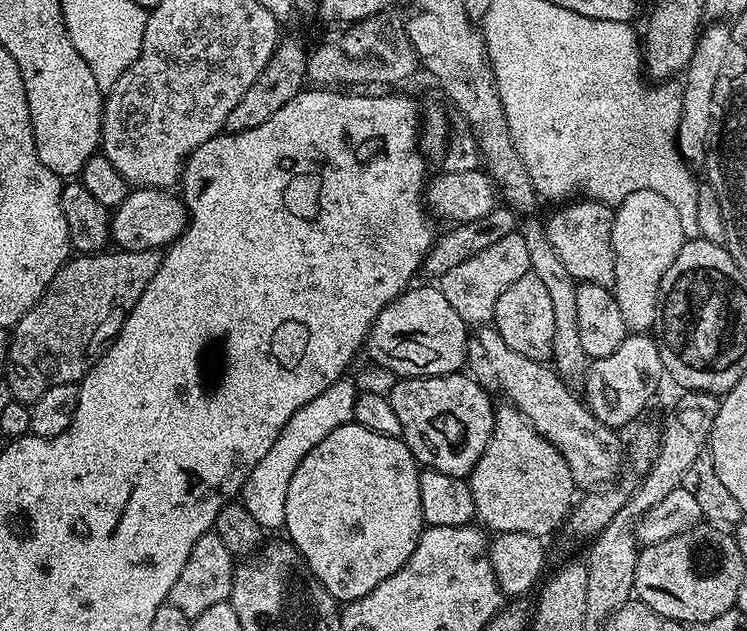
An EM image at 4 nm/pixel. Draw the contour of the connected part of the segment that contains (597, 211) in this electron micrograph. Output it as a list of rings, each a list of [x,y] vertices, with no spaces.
[[[576,198],[546,220],[550,246],[562,258],[572,279],[582,284],[611,288],[614,282],[614,246],[612,245],[613,209],[601,200]]]

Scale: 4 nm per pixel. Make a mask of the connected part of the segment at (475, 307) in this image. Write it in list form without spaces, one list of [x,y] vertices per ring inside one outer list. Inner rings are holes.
[[[514,231],[508,237],[499,238],[494,245],[486,247],[478,254],[459,262],[439,277],[440,293],[454,306],[458,318],[462,318],[469,326],[484,326],[492,320],[494,306],[502,293],[506,291],[522,274],[531,272],[530,253],[526,251],[526,242],[520,237],[519,231]]]

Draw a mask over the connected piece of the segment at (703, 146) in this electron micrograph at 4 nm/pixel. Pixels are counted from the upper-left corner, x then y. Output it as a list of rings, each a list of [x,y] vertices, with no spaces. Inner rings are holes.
[[[712,22],[709,23],[712,24],[703,29],[699,33],[699,36],[696,39],[696,45],[694,46],[694,52],[693,56],[690,58],[690,62],[686,69],[684,69],[682,73],[682,91],[680,94],[680,125],[678,126],[678,130],[676,131],[676,144],[679,147],[680,150],[680,157],[683,158],[687,164],[690,166],[700,166],[704,163],[704,156],[708,152],[708,135],[710,134],[710,126],[712,125],[712,103],[714,102],[714,86],[718,86],[718,74],[722,74],[722,65],[726,62],[726,46],[730,46],[730,27],[728,26],[722,26],[722,28],[719,28],[719,23]]]

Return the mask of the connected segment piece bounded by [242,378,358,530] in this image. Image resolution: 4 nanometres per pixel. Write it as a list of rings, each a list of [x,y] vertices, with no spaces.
[[[348,379],[335,380],[326,390],[322,390],[322,394],[299,408],[290,418],[290,422],[286,422],[278,438],[274,438],[270,450],[250,470],[242,489],[242,503],[264,530],[283,529],[286,518],[286,490],[290,490],[290,478],[294,478],[298,462],[302,462],[302,458],[306,458],[306,454],[310,454],[310,450],[314,450],[314,446],[318,446],[318,442],[322,442],[322,438],[330,434],[330,430],[338,430],[338,426],[353,423],[358,387],[356,388],[354,381]]]

